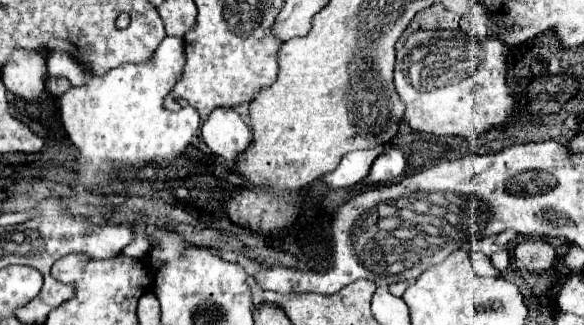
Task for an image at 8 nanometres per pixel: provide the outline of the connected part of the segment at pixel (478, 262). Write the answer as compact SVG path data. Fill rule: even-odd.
M470 251L472 255L472 265L476 271L480 271L480 275L494 275L494 269L488 267L488 257L480 257L480 253Z

